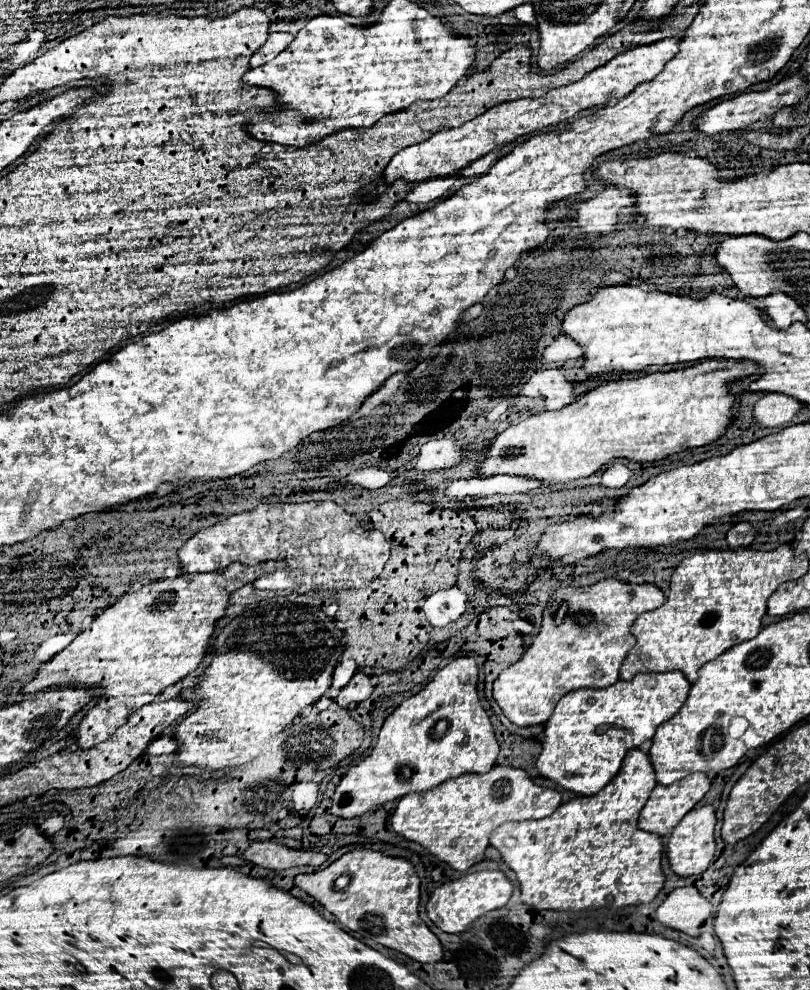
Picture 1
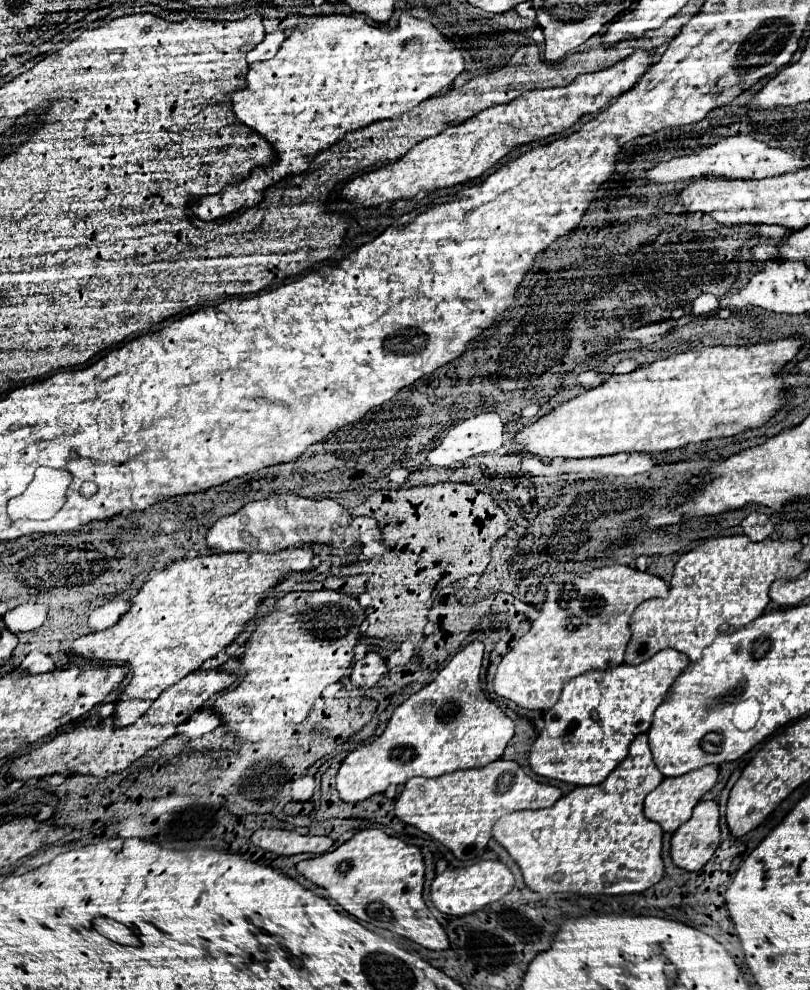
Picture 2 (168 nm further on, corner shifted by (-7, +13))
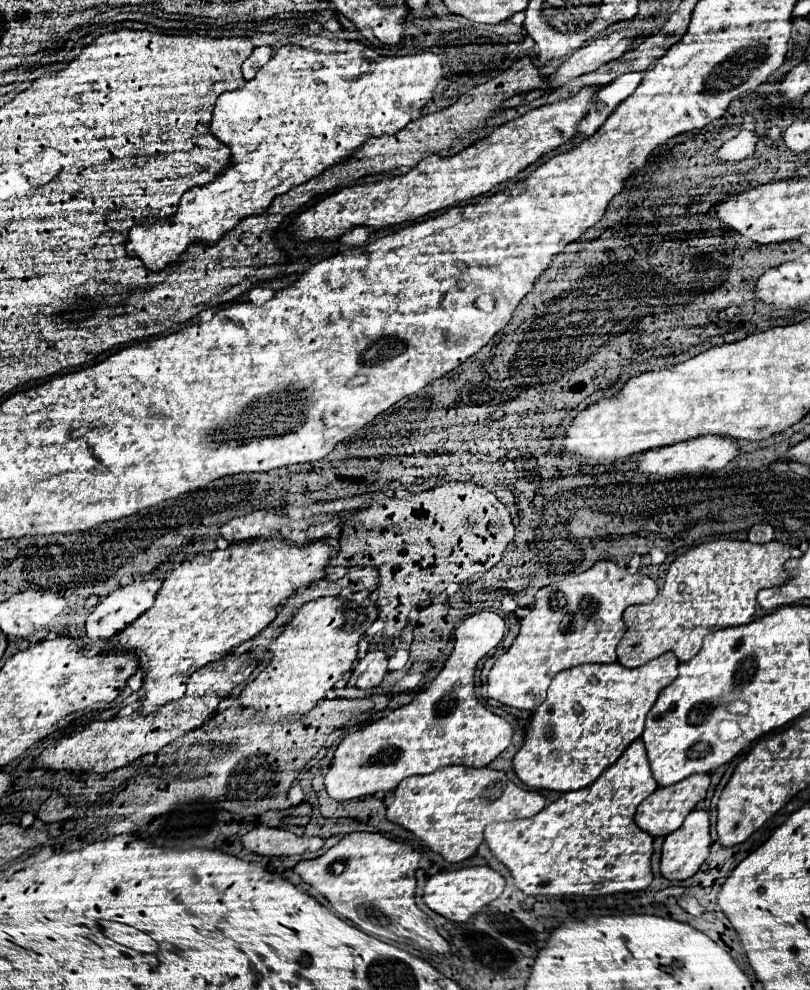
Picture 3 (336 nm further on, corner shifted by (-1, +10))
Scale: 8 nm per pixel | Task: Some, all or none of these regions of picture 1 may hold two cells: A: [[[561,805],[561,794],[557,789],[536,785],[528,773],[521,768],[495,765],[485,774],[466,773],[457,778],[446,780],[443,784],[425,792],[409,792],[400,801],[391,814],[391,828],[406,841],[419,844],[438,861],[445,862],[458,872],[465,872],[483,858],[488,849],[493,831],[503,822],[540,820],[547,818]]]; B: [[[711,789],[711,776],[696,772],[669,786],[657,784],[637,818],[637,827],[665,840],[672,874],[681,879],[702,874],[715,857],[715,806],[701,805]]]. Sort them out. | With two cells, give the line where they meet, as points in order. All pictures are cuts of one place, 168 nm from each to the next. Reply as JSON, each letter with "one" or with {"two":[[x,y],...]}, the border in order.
{"A":"one","B":{"two":[[700,804],[695,806],[671,830],[665,840]]}}

